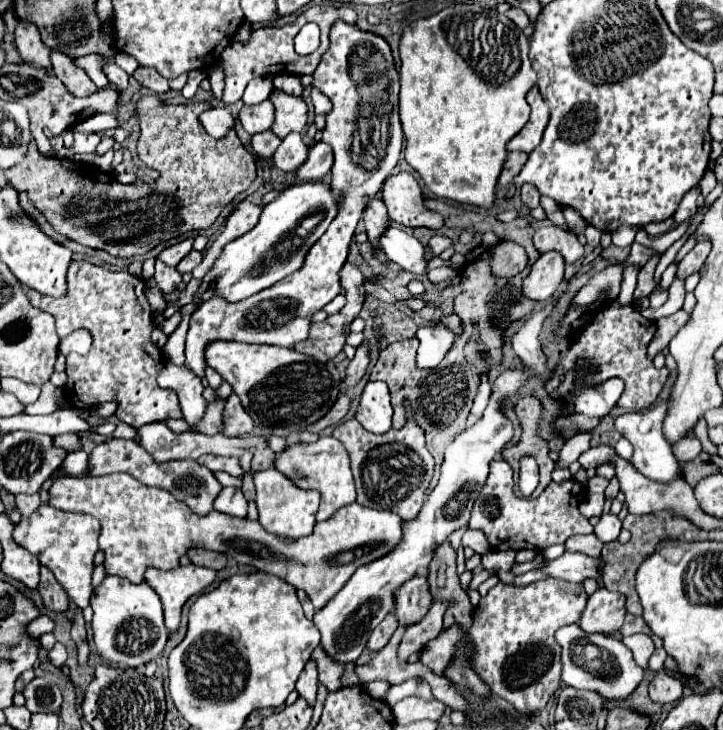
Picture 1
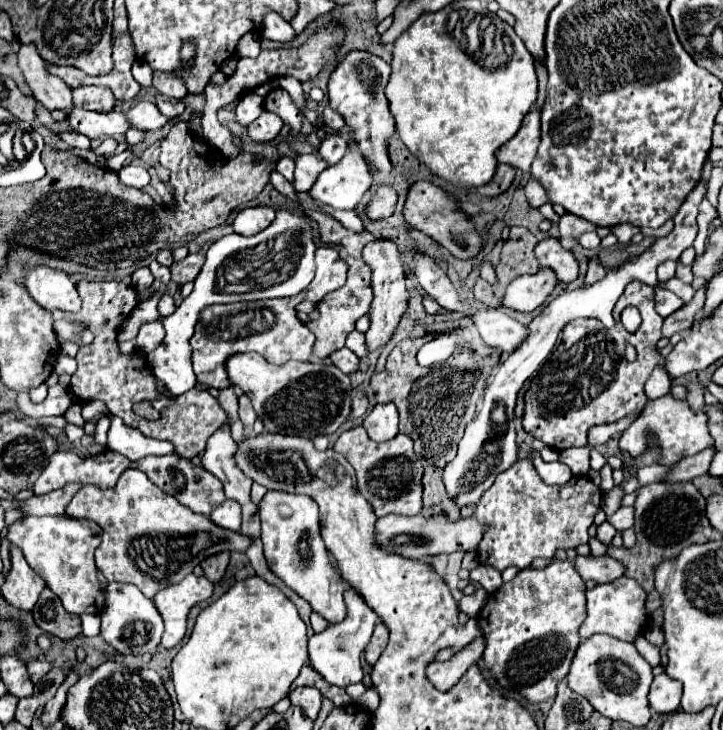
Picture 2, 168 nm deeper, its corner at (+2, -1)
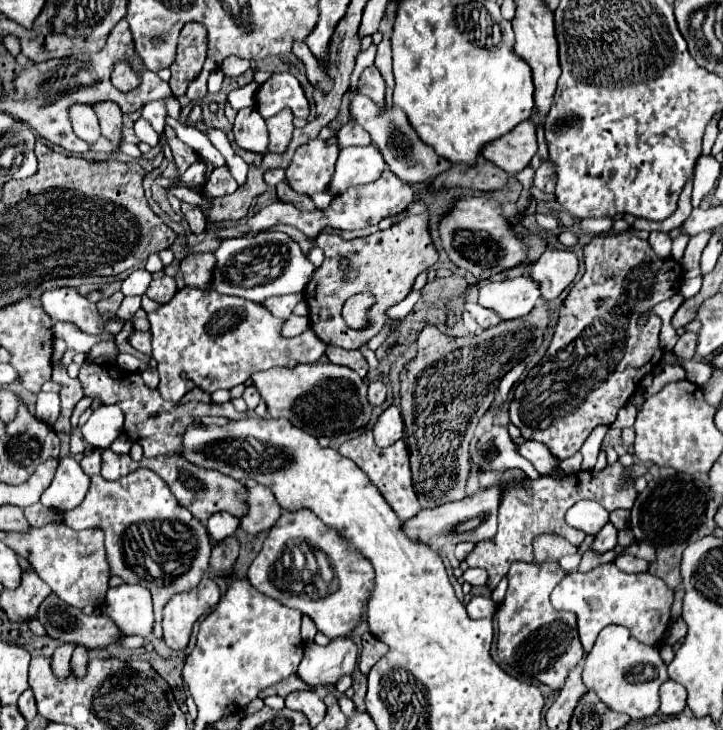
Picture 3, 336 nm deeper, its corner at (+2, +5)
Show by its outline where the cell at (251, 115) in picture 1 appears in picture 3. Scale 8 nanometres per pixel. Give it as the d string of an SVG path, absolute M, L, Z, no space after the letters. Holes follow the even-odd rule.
M283 109L275 117L271 117L267 123L269 129L269 151L271 153L283 153L293 137L293 113L289 109Z

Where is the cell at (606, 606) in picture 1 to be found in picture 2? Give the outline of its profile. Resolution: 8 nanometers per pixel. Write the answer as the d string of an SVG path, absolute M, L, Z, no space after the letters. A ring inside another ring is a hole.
M619 577L617 581L587 589L587 619L583 621L579 635L581 639L587 639L595 633L603 633L621 641L633 641L643 631L645 621L645 591L633 579Z

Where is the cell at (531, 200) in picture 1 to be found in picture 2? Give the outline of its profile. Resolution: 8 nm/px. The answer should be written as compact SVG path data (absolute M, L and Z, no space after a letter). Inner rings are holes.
M529 179L527 185L525 185L525 195L527 195L527 201L533 209L539 209L543 203L547 203L547 195L545 195L545 189L535 181L535 179Z

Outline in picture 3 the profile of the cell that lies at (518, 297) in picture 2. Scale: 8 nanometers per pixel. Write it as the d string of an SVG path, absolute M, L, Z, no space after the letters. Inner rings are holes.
M529 277L507 279L501 283L489 281L479 289L477 303L499 315L501 321L527 315L541 299L537 283Z

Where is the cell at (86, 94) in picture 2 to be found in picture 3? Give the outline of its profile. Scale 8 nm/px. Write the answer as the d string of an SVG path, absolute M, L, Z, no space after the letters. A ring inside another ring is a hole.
M111 101L97 103L93 109L95 109L97 117L99 117L103 137L107 137L107 139L111 141L111 145L113 145L113 151L117 151L117 149L119 149L119 145L123 143L121 109L117 109L117 105L115 105L115 103L111 103Z

